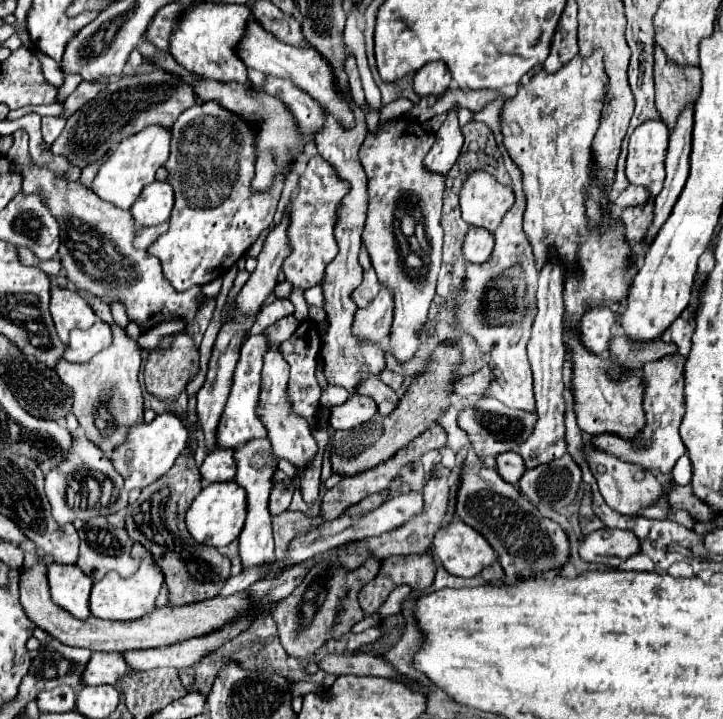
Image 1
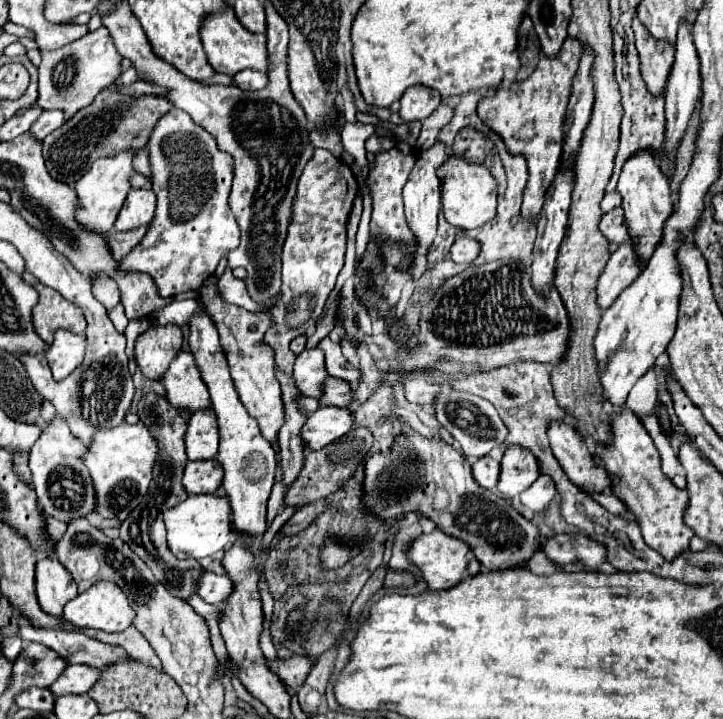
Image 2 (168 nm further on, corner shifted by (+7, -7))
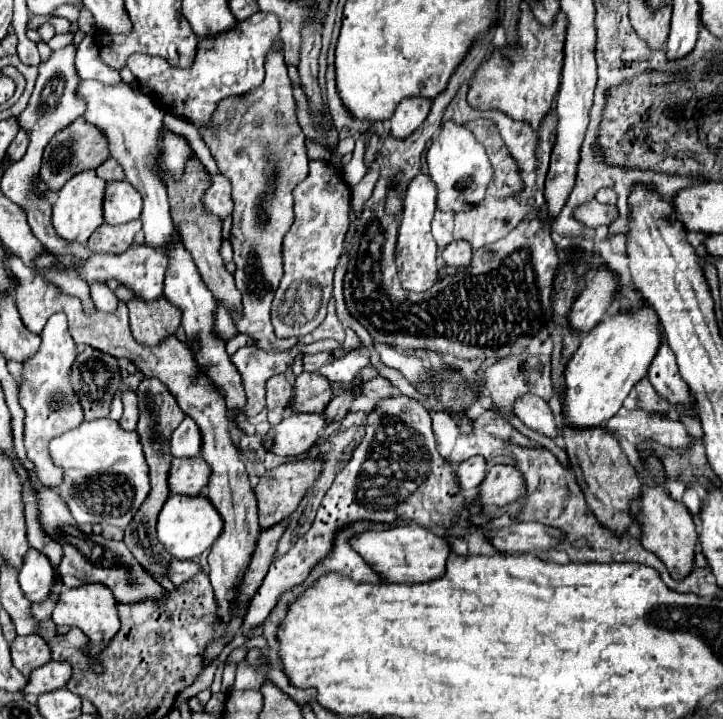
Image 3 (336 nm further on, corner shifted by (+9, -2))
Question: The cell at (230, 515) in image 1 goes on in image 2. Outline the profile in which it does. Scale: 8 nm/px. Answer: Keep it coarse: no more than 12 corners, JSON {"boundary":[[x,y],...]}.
{"boundary":[[190,494],[164,512],[176,558],[212,556],[230,540],[230,500]]}

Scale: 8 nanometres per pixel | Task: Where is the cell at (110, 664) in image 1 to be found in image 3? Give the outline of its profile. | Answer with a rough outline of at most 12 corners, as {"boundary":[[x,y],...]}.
{"boundary":[[50,661],[28,675],[24,695],[62,689],[70,667]]}

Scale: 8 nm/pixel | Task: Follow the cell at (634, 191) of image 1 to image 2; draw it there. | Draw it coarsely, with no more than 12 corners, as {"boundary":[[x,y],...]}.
{"boundary":[[608,192],[602,200],[602,212],[620,208],[622,196]]}

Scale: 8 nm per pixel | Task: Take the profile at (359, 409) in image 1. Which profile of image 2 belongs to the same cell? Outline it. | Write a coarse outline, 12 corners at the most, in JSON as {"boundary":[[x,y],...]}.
{"boundary":[[318,408],[302,426],[304,446],[324,448],[354,426],[348,408]]}

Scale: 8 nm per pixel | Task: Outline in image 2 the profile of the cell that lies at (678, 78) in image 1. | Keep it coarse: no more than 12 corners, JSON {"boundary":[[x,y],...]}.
{"boundary":[[636,16],[632,28],[642,78],[652,96],[666,90],[674,46],[654,40]]}

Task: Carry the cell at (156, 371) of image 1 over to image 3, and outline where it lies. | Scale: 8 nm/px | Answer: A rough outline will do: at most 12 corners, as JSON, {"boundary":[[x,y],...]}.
{"boundary":[[134,293],[126,305],[132,335],[158,345],[180,327],[180,309]]}

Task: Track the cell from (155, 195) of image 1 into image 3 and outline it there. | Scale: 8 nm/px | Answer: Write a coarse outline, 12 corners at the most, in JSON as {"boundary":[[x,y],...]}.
{"boundary":[[128,181],[104,191],[104,219],[120,225],[138,219],[142,197]]}

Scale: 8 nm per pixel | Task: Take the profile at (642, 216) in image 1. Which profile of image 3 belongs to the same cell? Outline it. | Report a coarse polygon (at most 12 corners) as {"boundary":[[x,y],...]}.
{"boundary":[[596,199],[574,209],[574,219],[586,227],[610,225],[618,217],[614,205]]}

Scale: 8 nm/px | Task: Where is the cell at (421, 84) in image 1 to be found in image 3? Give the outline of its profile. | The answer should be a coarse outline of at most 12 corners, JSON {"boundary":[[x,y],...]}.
{"boundary":[[408,97],[390,117],[390,135],[406,139],[428,117],[432,101]]}

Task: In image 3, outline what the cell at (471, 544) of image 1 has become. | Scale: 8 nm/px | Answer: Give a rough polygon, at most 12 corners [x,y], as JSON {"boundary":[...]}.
{"boundary":[[414,523],[348,543],[390,583],[444,575],[450,545]]}

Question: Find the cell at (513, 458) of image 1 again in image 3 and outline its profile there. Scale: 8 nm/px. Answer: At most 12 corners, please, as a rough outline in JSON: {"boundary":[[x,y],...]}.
{"boundary":[[470,457],[456,469],[460,491],[474,493],[486,461]]}

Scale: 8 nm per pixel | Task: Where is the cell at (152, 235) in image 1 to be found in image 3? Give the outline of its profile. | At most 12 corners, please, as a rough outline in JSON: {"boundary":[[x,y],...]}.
{"boundary":[[140,219],[102,223],[88,239],[94,253],[118,253],[132,245]]}

